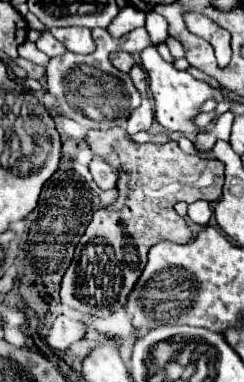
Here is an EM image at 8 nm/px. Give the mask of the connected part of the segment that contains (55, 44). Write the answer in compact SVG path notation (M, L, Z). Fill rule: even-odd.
M47 30L47 32L41 32L41 36L37 38L35 46L37 46L41 52L45 52L47 56L59 56L59 54L65 52L65 46L63 46L57 38L53 38L53 36L49 34L49 30Z

